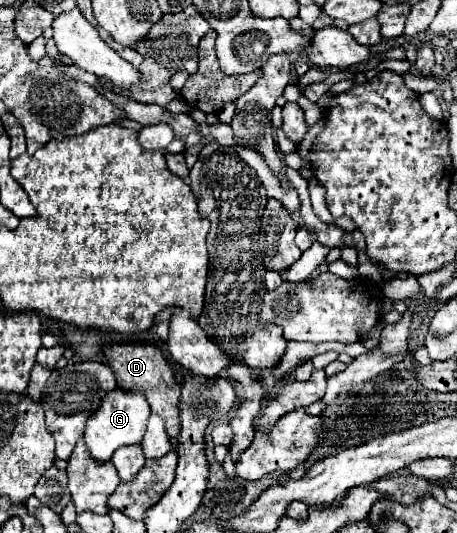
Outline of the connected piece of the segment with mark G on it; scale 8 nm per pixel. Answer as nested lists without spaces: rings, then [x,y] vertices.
[[[112,389],[100,403],[100,407],[92,413],[92,417],[88,419],[86,431],[84,431],[84,441],[92,453],[92,457],[96,457],[96,461],[104,463],[110,461],[112,453],[122,447],[122,445],[132,445],[132,443],[140,443],[144,433],[146,433],[146,423],[150,417],[150,405],[146,401],[144,395],[140,393],[128,393],[124,389]]]

